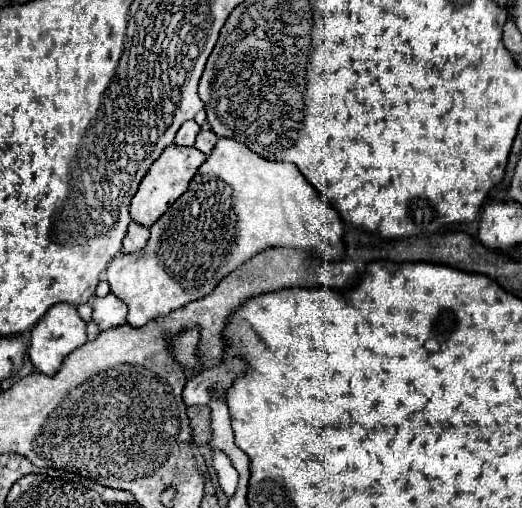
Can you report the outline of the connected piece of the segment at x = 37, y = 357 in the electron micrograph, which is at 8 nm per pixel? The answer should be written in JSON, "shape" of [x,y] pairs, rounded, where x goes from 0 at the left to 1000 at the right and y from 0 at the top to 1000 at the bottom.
{"shape":[[[115,594],[107,602],[100,602],[88,622],[57,650],[57,689],[54,701],[65,717],[65,724],[88,740],[96,740],[100,732],[111,732],[111,724],[119,720],[119,709],[142,693],[142,685],[153,685],[157,677],[165,677],[165,634],[153,626],[146,602]]]}

